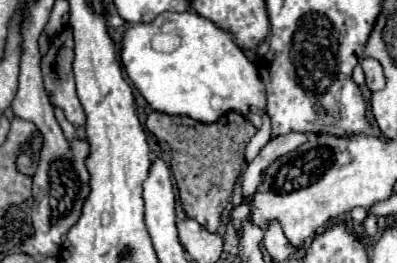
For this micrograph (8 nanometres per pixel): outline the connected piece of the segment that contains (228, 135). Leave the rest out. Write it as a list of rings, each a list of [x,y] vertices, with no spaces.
[[[152,112],[146,120],[146,128],[154,136],[166,140],[172,148],[172,172],[176,176],[180,204],[186,216],[204,224],[208,232],[218,232],[222,212],[232,196],[234,182],[242,172],[242,164],[246,162],[246,146],[258,128],[238,112],[228,112],[214,124],[202,124],[188,116]]]

